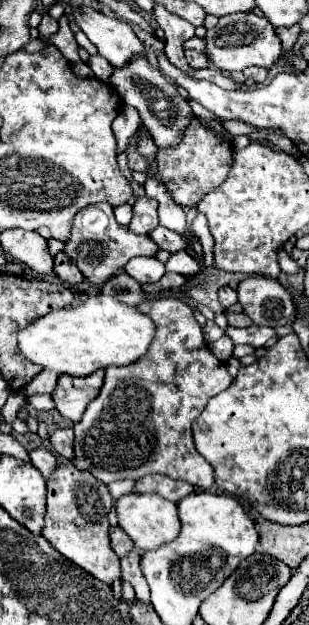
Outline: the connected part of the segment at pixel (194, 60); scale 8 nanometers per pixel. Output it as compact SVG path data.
M186 51L186 61L188 61L188 65L192 69L204 69L204 67L208 67L208 59L202 53L198 53L198 51Z

